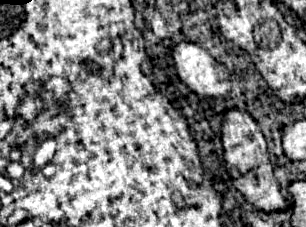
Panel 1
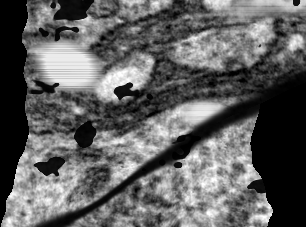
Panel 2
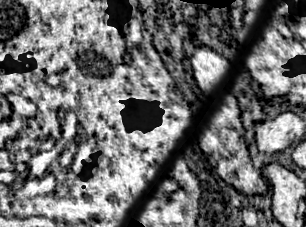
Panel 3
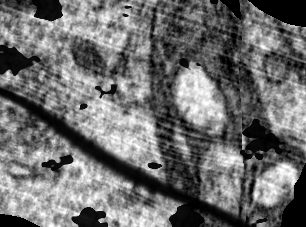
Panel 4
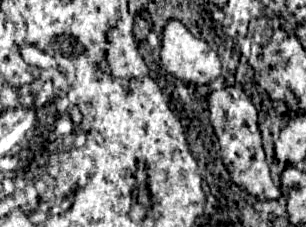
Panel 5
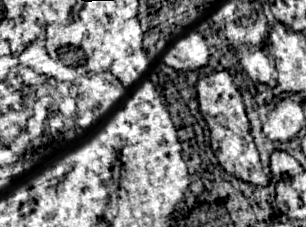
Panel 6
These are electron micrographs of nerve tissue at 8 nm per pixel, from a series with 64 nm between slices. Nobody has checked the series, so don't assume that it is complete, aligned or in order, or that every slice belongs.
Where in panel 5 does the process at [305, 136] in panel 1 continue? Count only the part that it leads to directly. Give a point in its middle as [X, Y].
[299, 137]

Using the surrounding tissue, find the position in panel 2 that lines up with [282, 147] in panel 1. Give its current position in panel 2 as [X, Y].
[218, 10]

